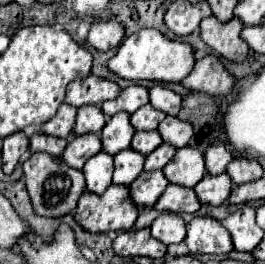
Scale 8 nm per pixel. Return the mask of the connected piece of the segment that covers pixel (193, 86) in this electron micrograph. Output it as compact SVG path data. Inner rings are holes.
M207 54L195 62L193 72L181 84L189 90L205 92L211 96L225 96L233 90L235 78L227 72L215 54Z

